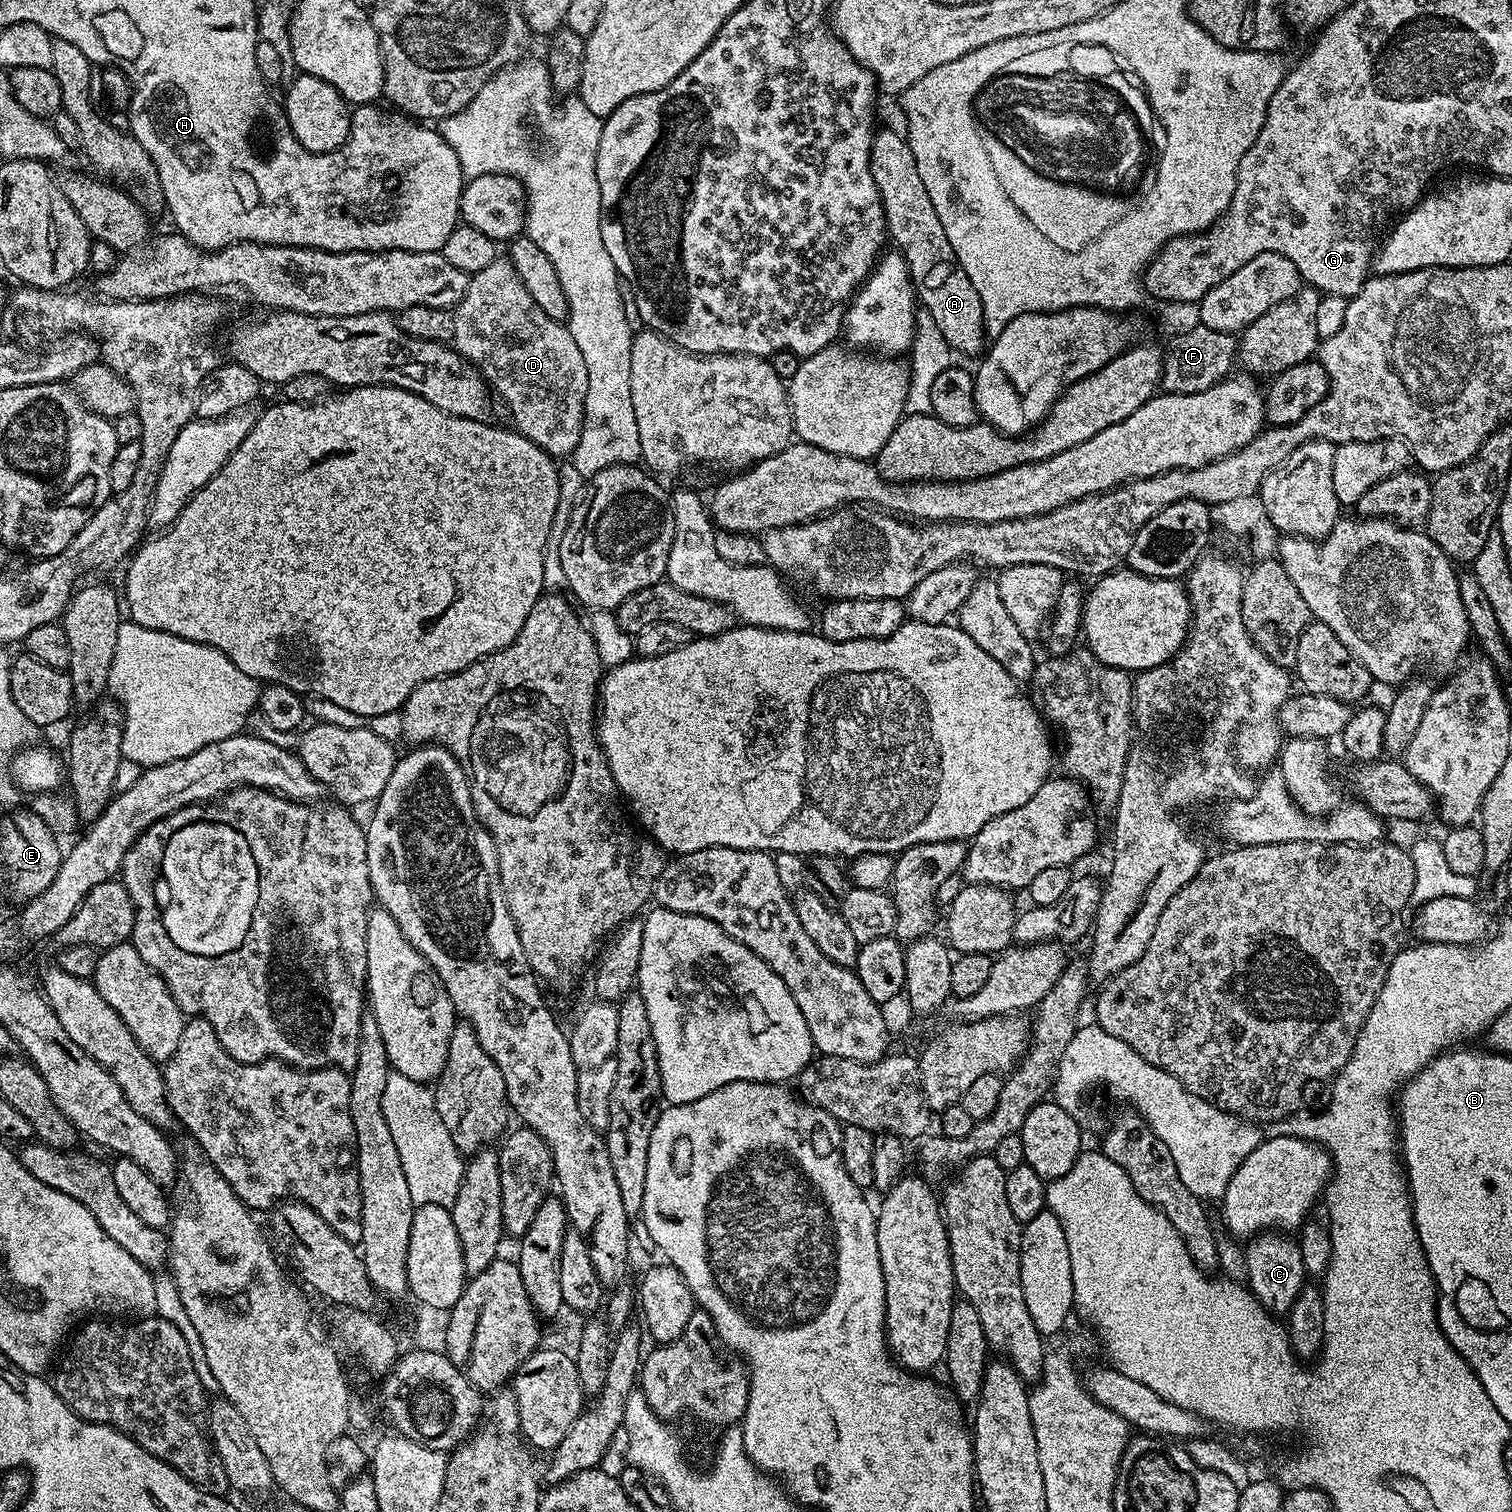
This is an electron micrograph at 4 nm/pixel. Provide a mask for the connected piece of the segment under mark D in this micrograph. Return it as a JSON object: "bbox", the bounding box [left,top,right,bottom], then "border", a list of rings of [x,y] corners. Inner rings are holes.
{"bbox":[451,258,588,457],"border":[[[497,258],[490,262],[490,266],[471,273],[466,294],[456,305],[452,317],[454,334],[451,343],[460,355],[479,368],[484,379],[494,389],[495,395],[499,399],[501,396],[508,403],[508,412],[516,423],[513,424],[515,431],[537,444],[547,456],[571,457],[584,429],[584,407],[588,389],[586,361],[582,359],[582,350],[578,350],[578,342],[574,342],[568,327],[561,321],[550,318],[550,314],[546,314],[546,310],[542,310],[542,306],[538,306],[538,302],[530,298],[530,290],[526,290],[512,261]]]}

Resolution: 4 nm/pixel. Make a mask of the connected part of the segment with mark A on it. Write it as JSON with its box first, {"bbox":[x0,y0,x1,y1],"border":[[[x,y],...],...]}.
{"bbox":[872,128,986,357],"border":[[[884,128],[872,137],[872,177],[878,186],[880,201],[886,214],[888,234],[891,243],[898,249],[905,262],[908,263],[908,275],[912,277],[912,287],[919,301],[926,310],[930,310],[934,322],[938,322],[938,330],[942,330],[942,338],[950,342],[953,353],[964,356],[979,357],[986,348],[986,329],[984,327],[984,307],[978,298],[978,290],[966,278],[966,270],[958,262],[954,254],[954,246],[950,246],[950,238],[946,238],[946,230],[938,218],[938,210],[934,210],[934,202],[930,202],[930,194],[926,194],[926,186],[918,174],[918,162],[914,162],[914,150],[910,150],[907,139],[890,129]]]}

